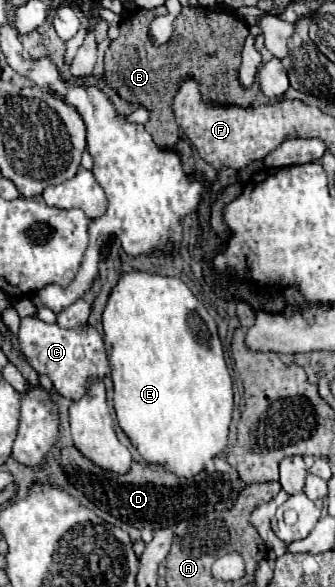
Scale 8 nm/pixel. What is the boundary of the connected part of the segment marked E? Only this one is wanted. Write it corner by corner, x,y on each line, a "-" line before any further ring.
130,271
122,273
114,285
102,313
102,323
114,381
114,409
122,431
148,463
164,465
180,477
200,473
206,461
226,451
234,407
232,379
212,315
182,279

